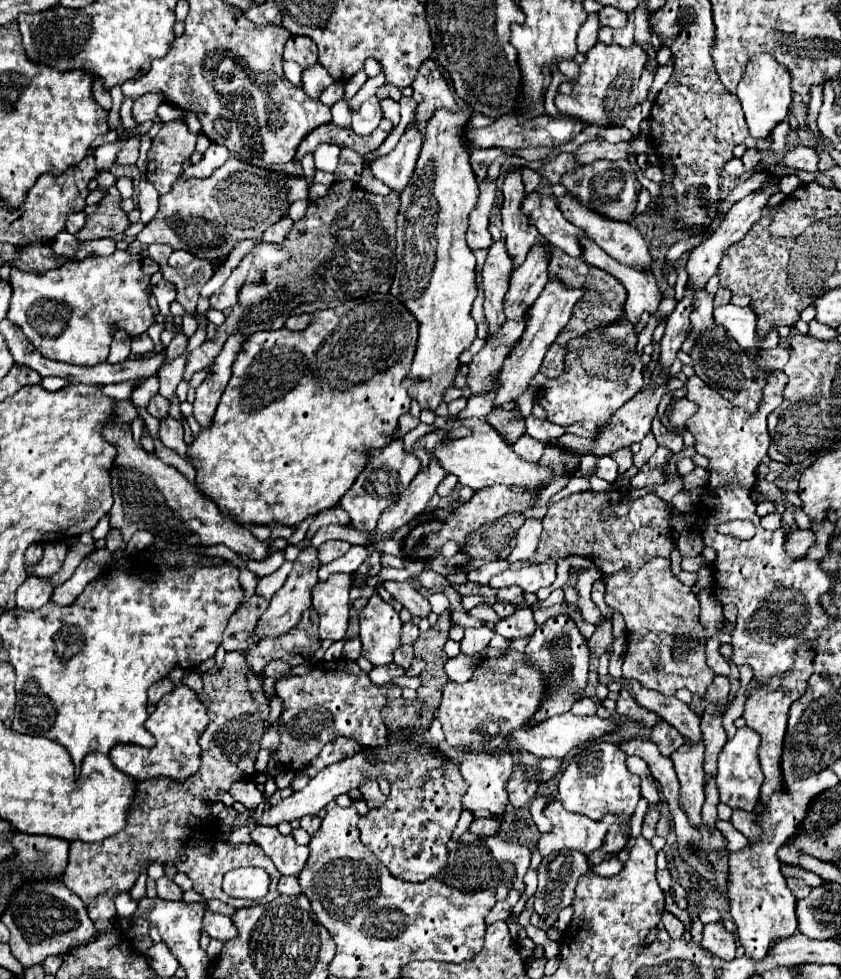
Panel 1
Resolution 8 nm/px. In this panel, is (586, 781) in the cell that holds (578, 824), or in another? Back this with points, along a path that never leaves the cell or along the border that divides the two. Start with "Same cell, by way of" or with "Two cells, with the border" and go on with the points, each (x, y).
Two cells, with the border (556, 798), (567, 811), (582, 813), (593, 821), (602, 821), (605, 815), (608, 814)

